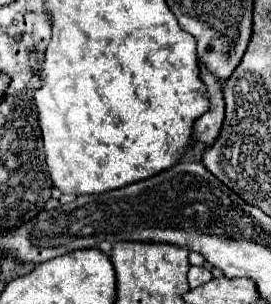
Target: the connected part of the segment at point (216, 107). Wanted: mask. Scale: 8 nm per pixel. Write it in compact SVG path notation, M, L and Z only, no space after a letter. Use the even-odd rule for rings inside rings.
M200 68L200 78L208 88L208 98L210 98L210 108L208 112L202 114L202 118L198 118L194 122L194 130L192 130L192 138L196 142L200 142L204 146L204 150L212 144L212 140L218 138L218 132L222 128L222 120L224 120L224 98L222 98L222 84L220 80L208 72L206 68Z

